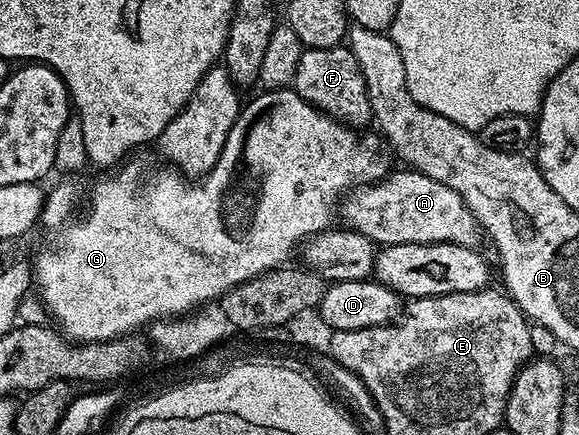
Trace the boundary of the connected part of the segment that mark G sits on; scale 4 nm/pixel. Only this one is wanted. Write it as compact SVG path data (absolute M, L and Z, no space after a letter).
M292 89L266 91L261 94L247 107L245 104L241 108L237 121L228 133L228 141L220 153L220 161L216 161L214 168L201 179L187 182L173 169L145 171L140 164L127 162L110 173L115 175L100 180L91 189L90 208L79 223L66 223L51 233L50 240L39 249L38 256L33 256L33 286L42 290L41 303L52 316L57 330L67 339L75 343L106 343L110 339L118 338L119 329L134 327L137 321L144 321L149 325L154 320L169 321L175 317L186 317L195 309L201 309L221 300L222 296L236 285L263 275L266 271L287 266L291 262L290 254L294 250L295 254L306 240L331 226L330 218L333 215L335 218L340 197L345 196L353 188L364 187L368 183L376 183L379 179L386 178L388 166L386 167L386 159L382 156L384 143L377 134L366 135L370 133L359 133L344 123L337 123L332 116L317 111L312 104L304 102Z

